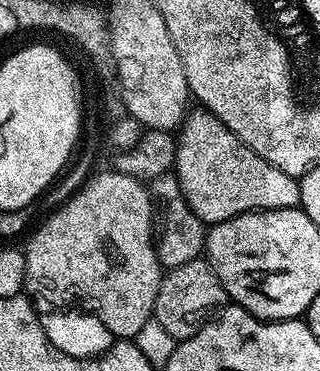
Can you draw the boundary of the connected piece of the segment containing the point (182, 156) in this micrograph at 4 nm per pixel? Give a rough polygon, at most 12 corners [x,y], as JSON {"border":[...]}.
{"border":[[203,106],[175,137],[174,175],[211,226],[299,205],[270,166]]}

